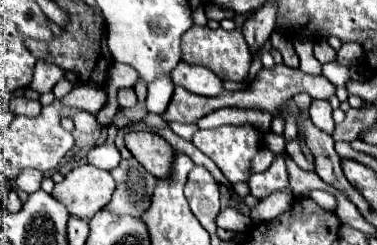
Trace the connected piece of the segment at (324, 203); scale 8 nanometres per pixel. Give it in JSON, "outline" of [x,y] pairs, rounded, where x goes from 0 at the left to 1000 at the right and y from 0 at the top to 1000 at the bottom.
{"outline":[[[833,776],[822,788],[820,804],[862,857],[891,861],[894,816],[875,788],[854,776]]]}

